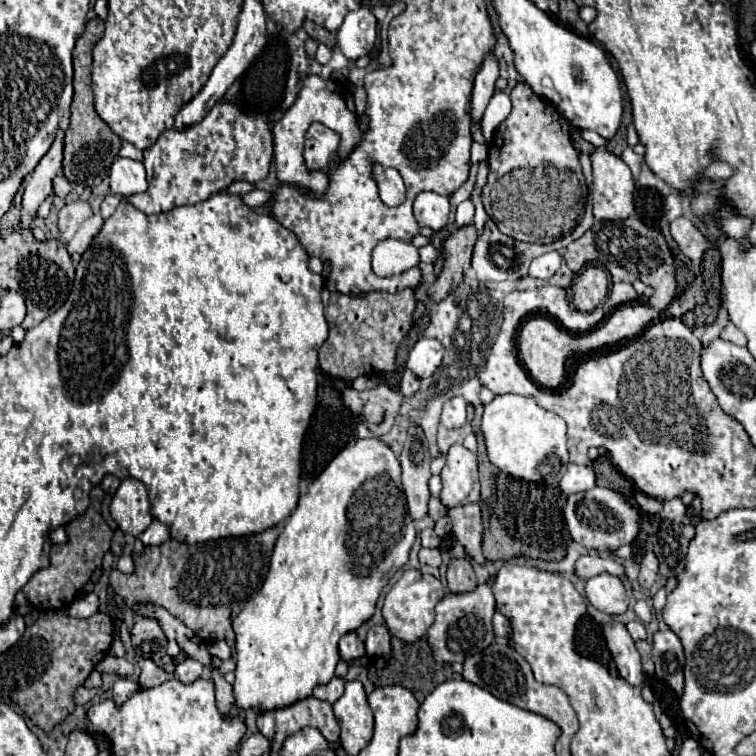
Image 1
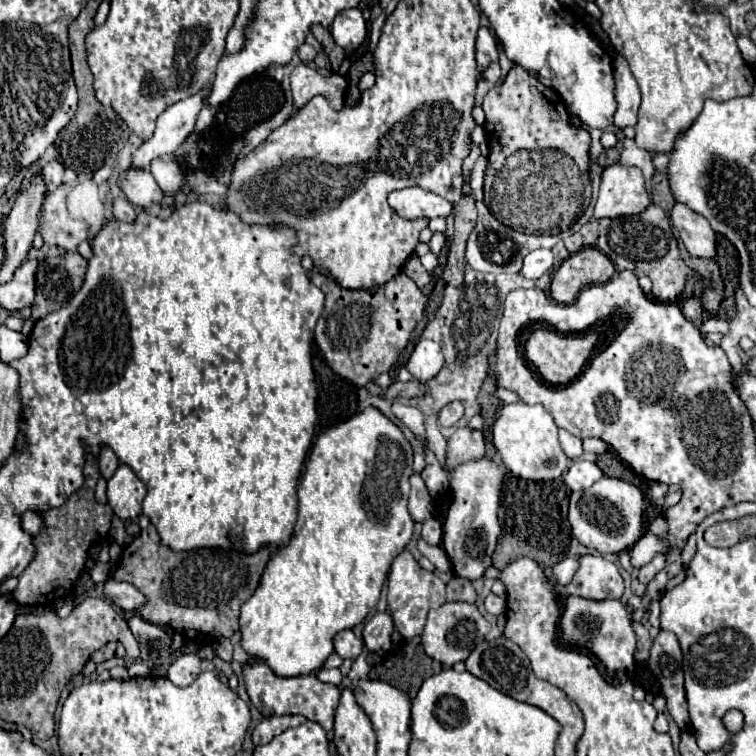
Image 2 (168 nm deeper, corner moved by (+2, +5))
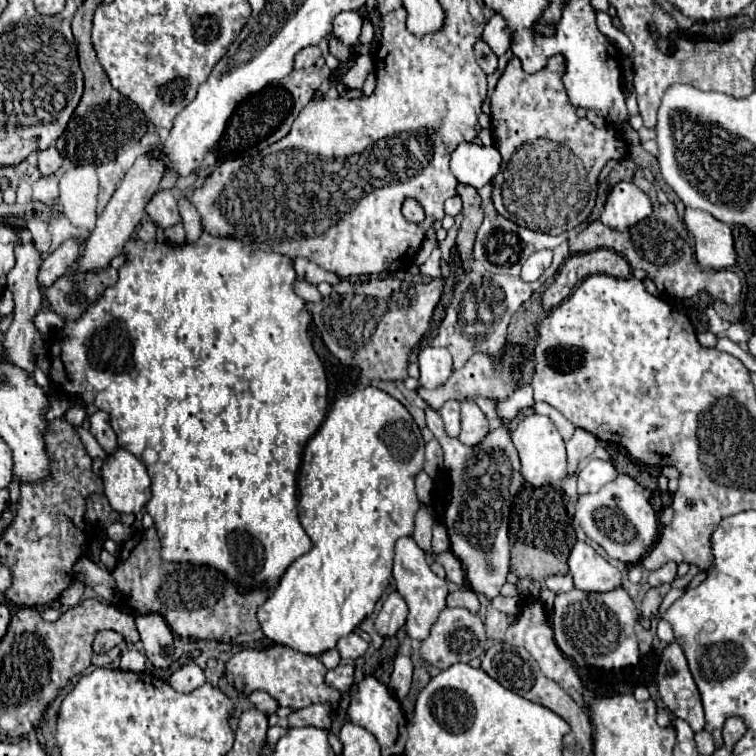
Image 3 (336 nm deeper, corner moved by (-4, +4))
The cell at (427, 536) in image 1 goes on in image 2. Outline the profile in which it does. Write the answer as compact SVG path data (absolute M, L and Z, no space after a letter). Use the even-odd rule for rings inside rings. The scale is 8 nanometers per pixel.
M428 518L422 524L422 540L428 544L440 544L440 538L442 538L442 524L434 518Z

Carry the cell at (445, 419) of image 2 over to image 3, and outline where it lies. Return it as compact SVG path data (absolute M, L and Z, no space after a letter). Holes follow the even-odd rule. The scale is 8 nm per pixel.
M446 401L440 409L442 421L444 421L444 431L448 437L458 437L460 435L460 403L458 401Z

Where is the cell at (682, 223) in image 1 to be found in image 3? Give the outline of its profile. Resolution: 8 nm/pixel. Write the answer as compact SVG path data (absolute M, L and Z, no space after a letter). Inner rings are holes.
M686 211L684 223L696 239L696 259L702 269L728 269L736 265L734 237L730 225L706 211Z

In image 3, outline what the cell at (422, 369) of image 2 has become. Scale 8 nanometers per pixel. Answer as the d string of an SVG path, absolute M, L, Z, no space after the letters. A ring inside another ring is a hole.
M426 347L420 357L420 383L426 389L440 387L452 375L452 355L442 347Z

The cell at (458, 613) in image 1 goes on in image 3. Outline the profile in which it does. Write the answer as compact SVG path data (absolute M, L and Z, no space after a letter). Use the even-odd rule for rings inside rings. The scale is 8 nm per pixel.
M444 609L438 617L438 621L434 623L428 639L422 641L420 645L420 657L430 663L436 665L438 669L448 669L454 663L468 663L474 657L480 657L484 653L484 645L486 645L486 627L484 621L478 615L472 615L466 609Z

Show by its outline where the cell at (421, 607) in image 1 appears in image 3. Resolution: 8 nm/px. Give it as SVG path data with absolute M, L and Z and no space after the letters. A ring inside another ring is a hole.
M402 537L396 541L396 555L394 555L394 581L398 587L398 593L406 599L410 613L406 619L406 631L412 639L426 639L434 621L438 619L440 611L446 607L446 595L448 585L444 579L436 577L430 571L430 565L426 563L426 553L418 547L418 543L412 537Z

